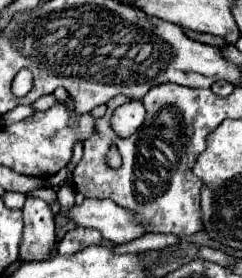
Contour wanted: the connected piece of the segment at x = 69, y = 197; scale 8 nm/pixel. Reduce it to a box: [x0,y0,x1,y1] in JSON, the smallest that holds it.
[56,184,76,210]

